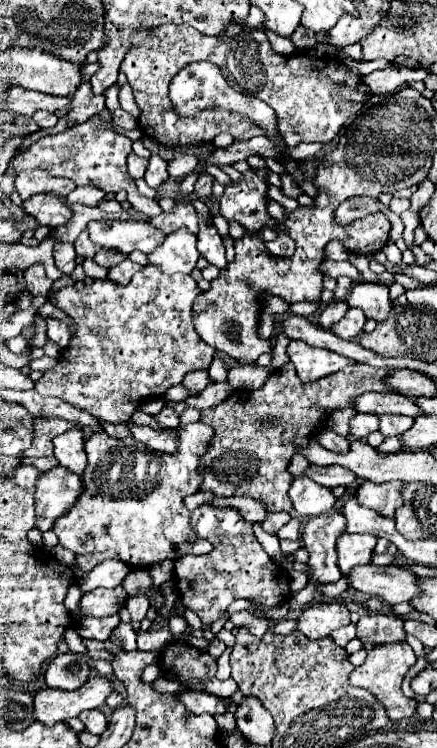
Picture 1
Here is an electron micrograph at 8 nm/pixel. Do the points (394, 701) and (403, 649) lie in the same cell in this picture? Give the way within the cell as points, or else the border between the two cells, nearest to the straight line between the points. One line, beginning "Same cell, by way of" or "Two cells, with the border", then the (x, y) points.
Same cell, by way of (393, 675)

